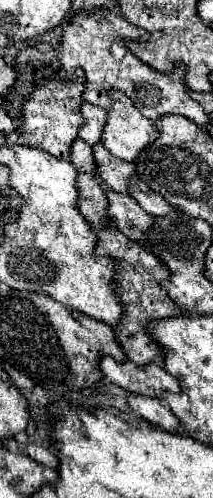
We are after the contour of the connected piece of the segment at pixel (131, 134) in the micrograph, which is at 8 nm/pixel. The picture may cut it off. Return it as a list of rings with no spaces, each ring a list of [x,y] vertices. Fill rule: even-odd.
[[[109,90],[107,96],[111,100],[111,110],[107,110],[101,142],[115,158],[133,162],[139,150],[149,146],[151,138],[155,138],[155,126],[135,110],[133,102],[121,90]]]

